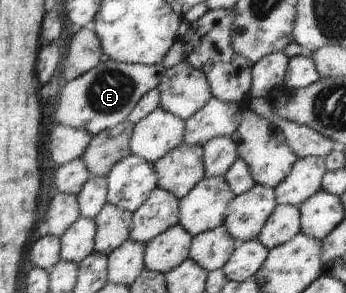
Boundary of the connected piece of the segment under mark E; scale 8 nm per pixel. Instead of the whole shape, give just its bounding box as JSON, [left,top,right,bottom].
[55,59,165,137]

